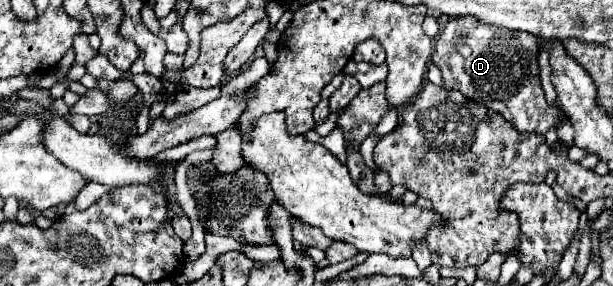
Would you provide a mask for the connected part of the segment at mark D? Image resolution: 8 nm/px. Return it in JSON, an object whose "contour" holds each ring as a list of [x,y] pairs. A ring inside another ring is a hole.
{"contour":[[[455,16],[437,38],[431,60],[441,70],[447,90],[459,90],[469,100],[501,114],[519,132],[545,134],[559,126],[563,118],[559,108],[549,104],[543,94],[537,64],[539,48],[541,40],[533,34],[487,26],[473,16]]]}

